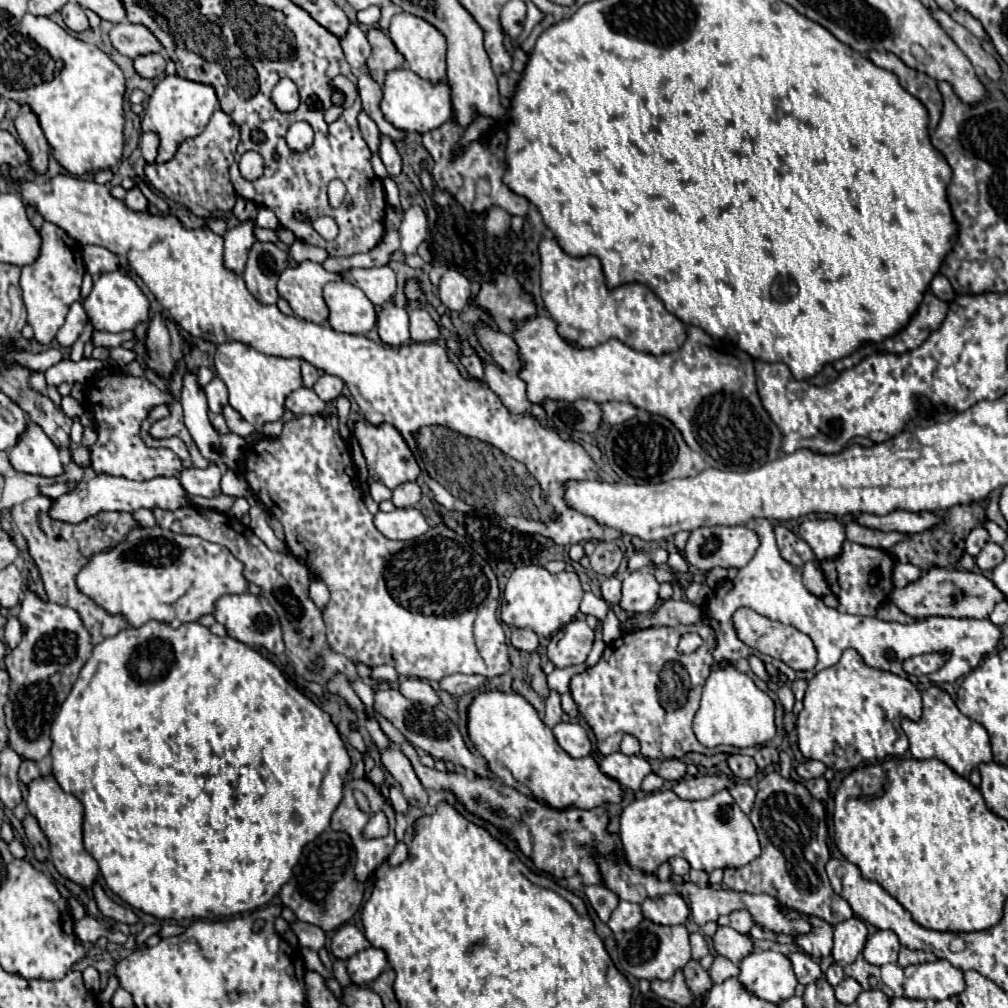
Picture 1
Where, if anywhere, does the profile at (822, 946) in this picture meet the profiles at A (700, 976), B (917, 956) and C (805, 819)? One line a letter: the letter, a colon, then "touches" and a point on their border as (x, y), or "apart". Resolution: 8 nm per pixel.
A: apart
B: apart
C: touches (821, 919)

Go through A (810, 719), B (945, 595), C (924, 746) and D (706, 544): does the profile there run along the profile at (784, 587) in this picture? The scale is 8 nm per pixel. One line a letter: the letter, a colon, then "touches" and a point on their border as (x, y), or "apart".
A: touches (865, 663)
B: touches (952, 617)
C: touches (935, 685)
D: touches (757, 546)

